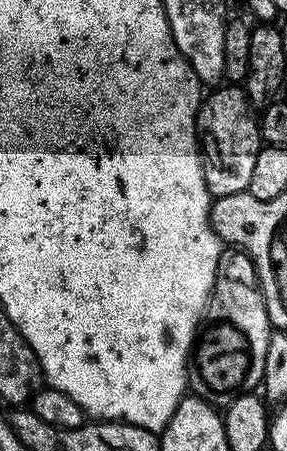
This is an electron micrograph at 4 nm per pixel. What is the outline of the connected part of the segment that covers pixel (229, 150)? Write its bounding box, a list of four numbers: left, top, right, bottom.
[195,86,261,198]

